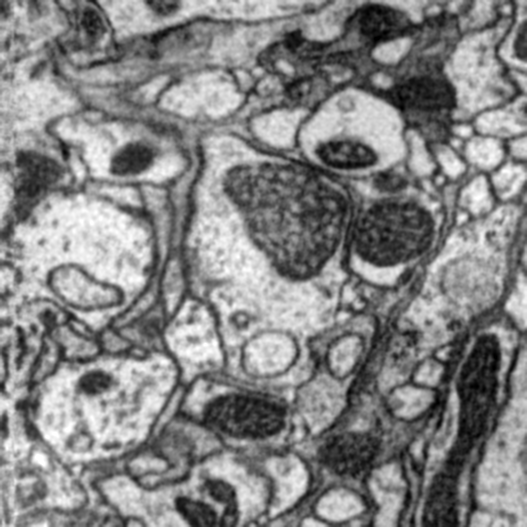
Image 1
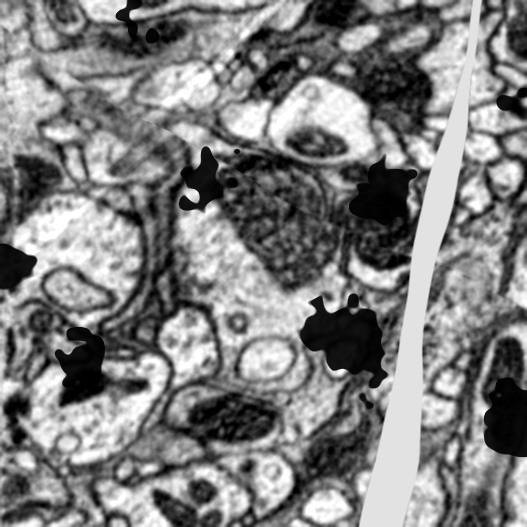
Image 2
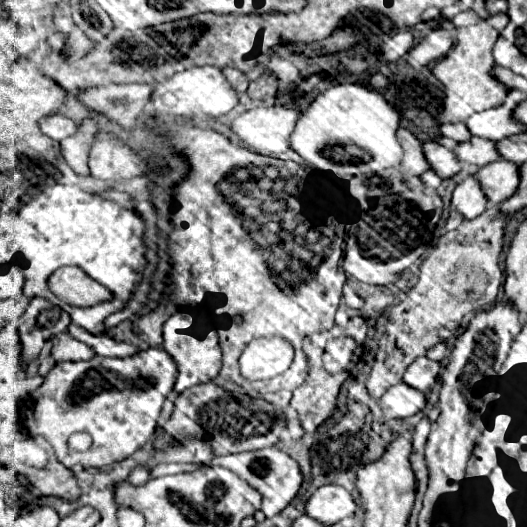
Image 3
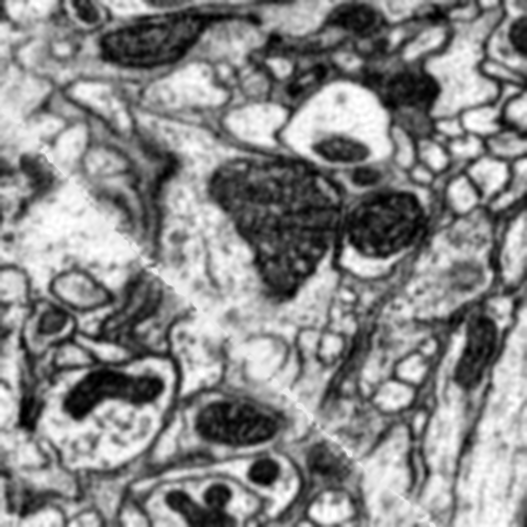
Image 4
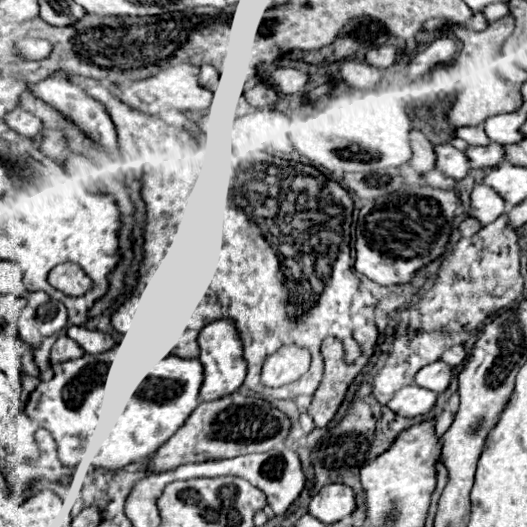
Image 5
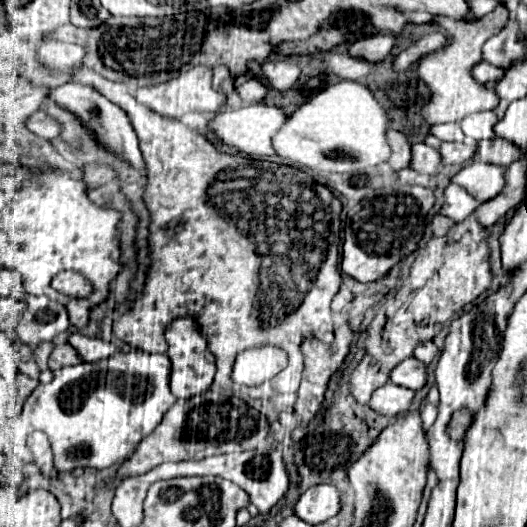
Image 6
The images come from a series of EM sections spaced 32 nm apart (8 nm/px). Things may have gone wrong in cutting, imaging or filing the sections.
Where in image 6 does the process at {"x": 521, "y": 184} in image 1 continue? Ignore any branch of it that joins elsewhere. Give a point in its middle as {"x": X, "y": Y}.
{"x": 486, "y": 181}

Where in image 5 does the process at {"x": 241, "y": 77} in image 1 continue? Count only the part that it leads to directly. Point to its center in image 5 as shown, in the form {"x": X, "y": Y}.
{"x": 210, "y": 77}

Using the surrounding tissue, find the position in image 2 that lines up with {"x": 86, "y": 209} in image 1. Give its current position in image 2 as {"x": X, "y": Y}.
{"x": 84, "y": 212}

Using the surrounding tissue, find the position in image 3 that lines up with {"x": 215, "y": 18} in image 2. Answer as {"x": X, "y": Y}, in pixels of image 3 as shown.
{"x": 231, "y": 25}

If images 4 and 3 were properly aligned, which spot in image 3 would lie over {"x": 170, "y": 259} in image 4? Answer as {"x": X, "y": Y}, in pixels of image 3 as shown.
{"x": 176, "y": 262}

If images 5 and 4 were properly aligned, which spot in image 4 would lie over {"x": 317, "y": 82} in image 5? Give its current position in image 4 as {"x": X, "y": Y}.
{"x": 305, "y": 71}

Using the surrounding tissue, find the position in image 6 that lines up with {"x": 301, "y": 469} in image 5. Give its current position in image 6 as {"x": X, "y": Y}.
{"x": 289, "y": 469}

